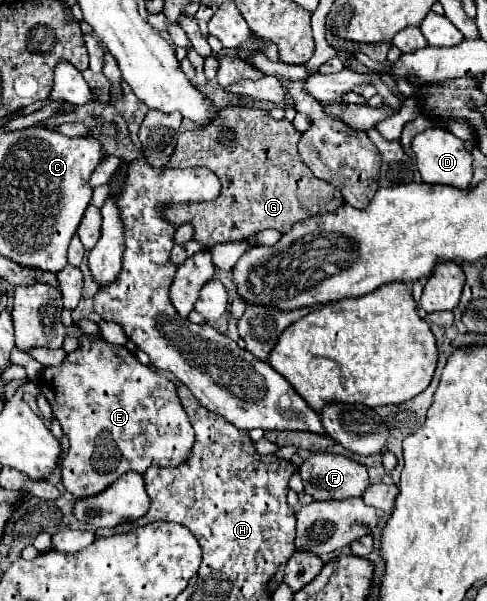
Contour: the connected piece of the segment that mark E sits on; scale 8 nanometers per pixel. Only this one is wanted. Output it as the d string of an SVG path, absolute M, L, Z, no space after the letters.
M80 337L80 343L82 347L68 353L62 365L42 369L38 377L44 397L70 439L70 449L60 463L66 491L78 499L92 497L126 471L144 473L150 465L182 465L194 445L194 431L176 395L176 385L142 365L134 353L122 345L110 345L104 339L88 341L88 337Z

